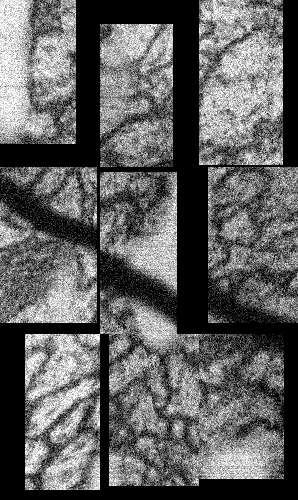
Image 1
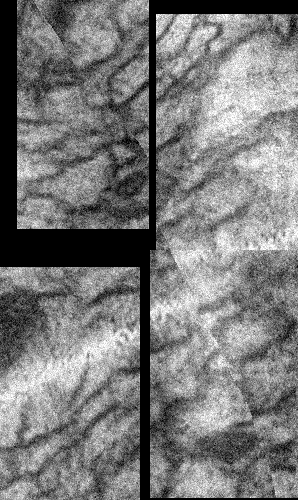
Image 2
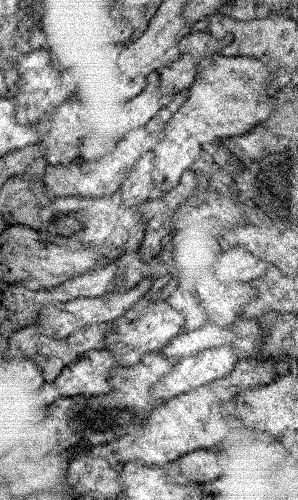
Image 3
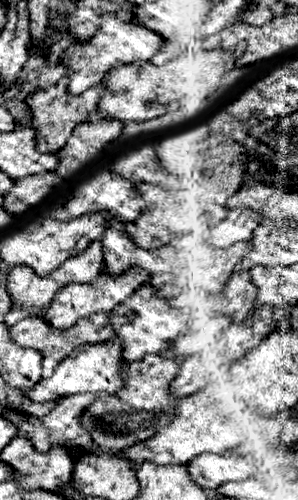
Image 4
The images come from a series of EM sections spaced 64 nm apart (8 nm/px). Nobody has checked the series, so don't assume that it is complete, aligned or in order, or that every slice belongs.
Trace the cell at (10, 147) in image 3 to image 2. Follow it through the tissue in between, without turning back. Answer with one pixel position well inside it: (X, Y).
(63, 105)

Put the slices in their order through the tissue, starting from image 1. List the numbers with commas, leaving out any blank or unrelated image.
1, 2, 4, 3

